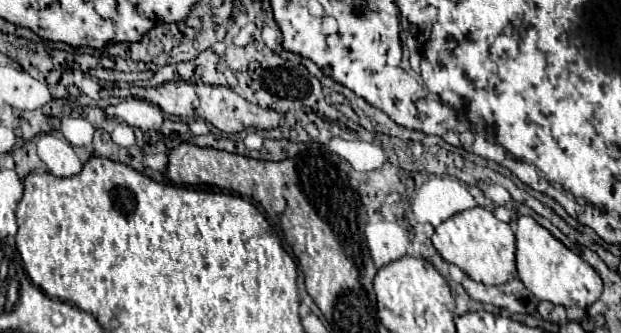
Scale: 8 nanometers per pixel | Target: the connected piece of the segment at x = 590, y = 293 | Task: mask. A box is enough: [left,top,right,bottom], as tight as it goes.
[517,216,603,310]

